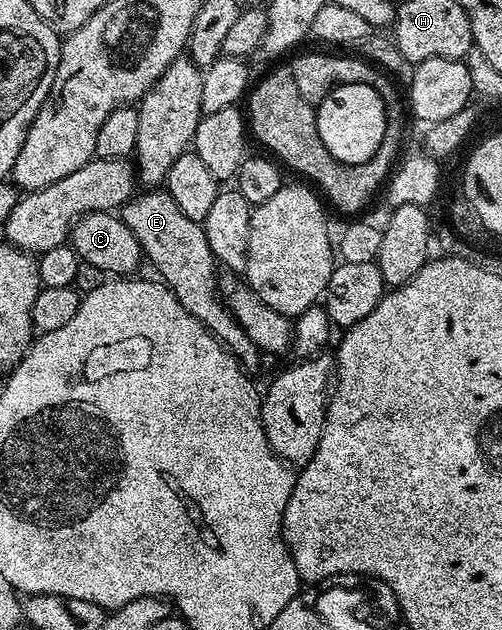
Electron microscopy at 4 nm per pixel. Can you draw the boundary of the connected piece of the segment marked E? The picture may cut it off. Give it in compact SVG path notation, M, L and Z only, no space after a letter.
M143 190L127 201L121 209L121 218L129 230L133 230L133 238L143 247L143 255L148 261L155 263L158 279L166 284L171 292L214 334L215 339L233 353L244 369L252 370L259 364L261 353L259 347L245 334L245 330L237 322L237 318L227 309L219 291L219 276L215 255L209 250L209 242L205 238L205 230L200 221L181 214L181 206L173 202L166 190Z

